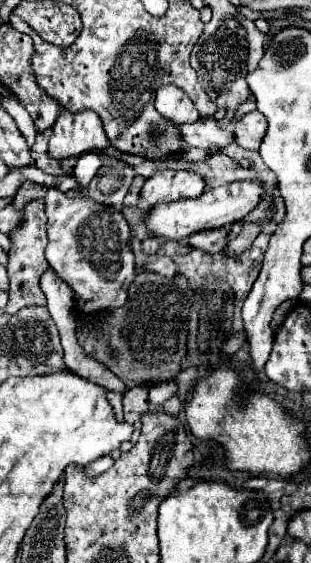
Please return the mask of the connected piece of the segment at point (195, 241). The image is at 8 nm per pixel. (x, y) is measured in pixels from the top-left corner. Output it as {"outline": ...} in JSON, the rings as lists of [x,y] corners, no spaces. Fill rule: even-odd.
{"outline":[[[221,227],[219,231],[201,231],[201,233],[189,235],[187,237],[187,243],[191,247],[201,249],[201,251],[207,251],[207,253],[219,253],[219,251],[223,251],[227,231],[229,231],[227,227]]]}

